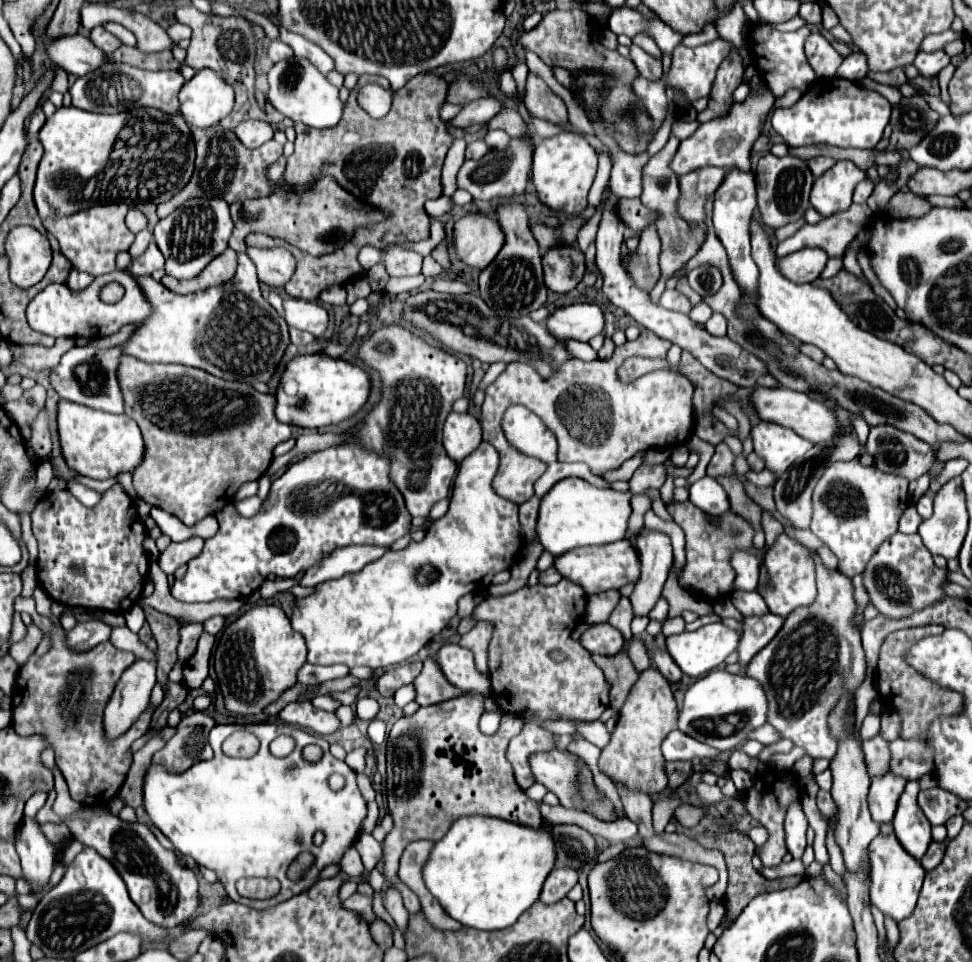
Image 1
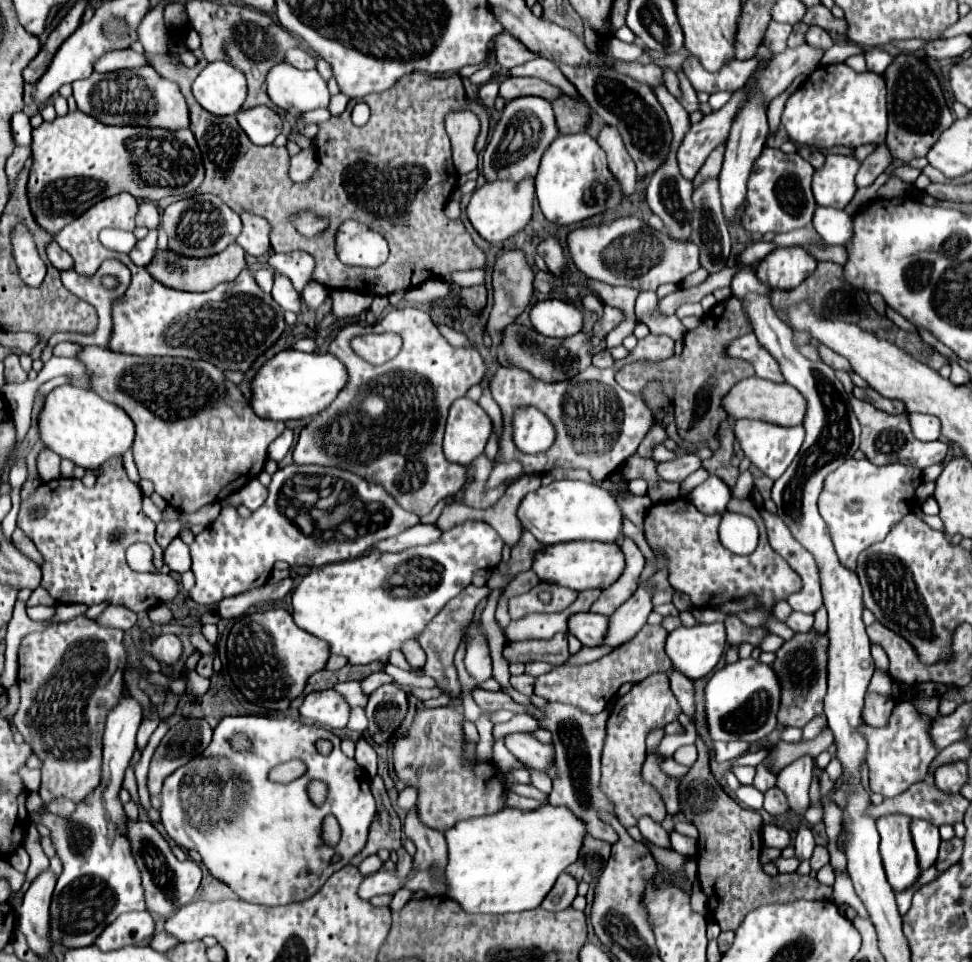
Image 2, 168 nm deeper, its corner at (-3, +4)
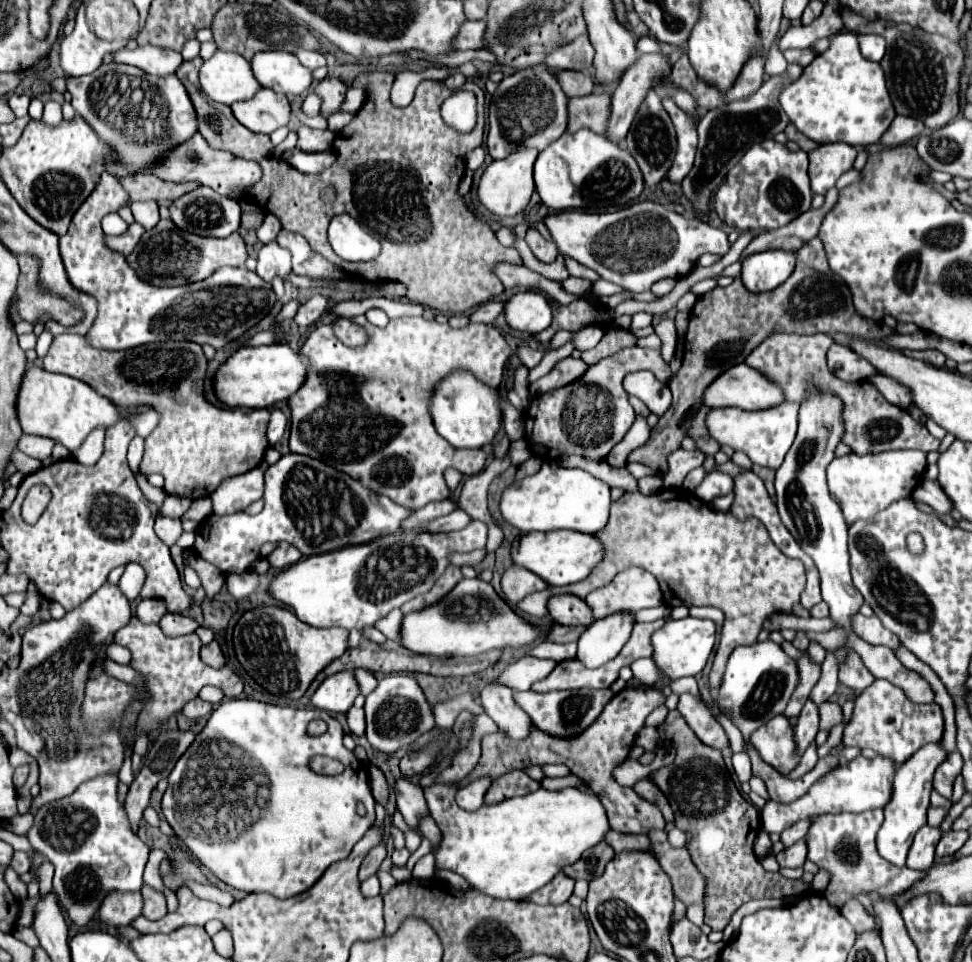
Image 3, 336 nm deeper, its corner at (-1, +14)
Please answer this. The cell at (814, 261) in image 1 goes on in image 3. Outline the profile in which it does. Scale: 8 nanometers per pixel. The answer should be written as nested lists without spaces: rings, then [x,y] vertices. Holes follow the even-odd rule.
[[[769,249],[763,253],[755,253],[753,257],[747,257],[743,261],[741,279],[751,293],[771,291],[791,277],[795,265],[797,265],[795,253],[783,249]]]

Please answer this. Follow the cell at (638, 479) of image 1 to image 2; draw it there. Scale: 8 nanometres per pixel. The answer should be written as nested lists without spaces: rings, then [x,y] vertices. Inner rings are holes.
[[[689,453],[689,455],[679,455],[675,457],[673,461],[665,461],[665,463],[659,463],[657,471],[663,479],[667,481],[677,481],[681,483],[687,475],[691,475],[693,471],[697,471],[701,467],[701,461],[697,455]]]

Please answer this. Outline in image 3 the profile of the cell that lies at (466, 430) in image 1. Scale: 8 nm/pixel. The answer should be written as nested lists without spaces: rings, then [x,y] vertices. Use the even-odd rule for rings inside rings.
[[[453,373],[435,391],[431,401],[431,417],[437,433],[457,449],[477,449],[491,443],[501,429],[501,411],[497,391],[477,381],[471,373]]]

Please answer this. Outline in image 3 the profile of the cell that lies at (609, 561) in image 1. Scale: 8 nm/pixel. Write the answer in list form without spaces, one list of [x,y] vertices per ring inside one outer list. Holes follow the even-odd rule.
[[[531,531],[521,533],[519,539],[515,539],[511,555],[515,565],[537,573],[551,585],[571,585],[589,577],[589,573],[603,561],[605,547],[595,535],[585,535],[579,531]]]

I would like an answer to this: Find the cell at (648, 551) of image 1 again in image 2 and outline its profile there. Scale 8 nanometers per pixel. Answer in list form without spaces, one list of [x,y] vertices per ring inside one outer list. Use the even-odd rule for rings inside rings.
[[[637,589],[637,593],[625,601],[611,617],[609,617],[609,627],[607,627],[607,635],[603,639],[601,645],[617,649],[623,643],[631,641],[641,627],[645,625],[649,613],[653,611],[651,605],[651,593],[645,589]]]

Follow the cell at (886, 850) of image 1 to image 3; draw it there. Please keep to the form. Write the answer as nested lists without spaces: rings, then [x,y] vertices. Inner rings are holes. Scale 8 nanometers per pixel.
[[[929,745],[929,749],[921,749],[921,753],[913,755],[905,769],[897,769],[893,775],[893,793],[889,803],[885,805],[885,821],[877,833],[877,851],[889,863],[903,867],[907,861],[909,847],[913,843],[913,835],[921,825],[927,823],[927,807],[929,807],[929,793],[933,783],[933,773],[941,761],[945,761],[947,753],[941,745]]]

